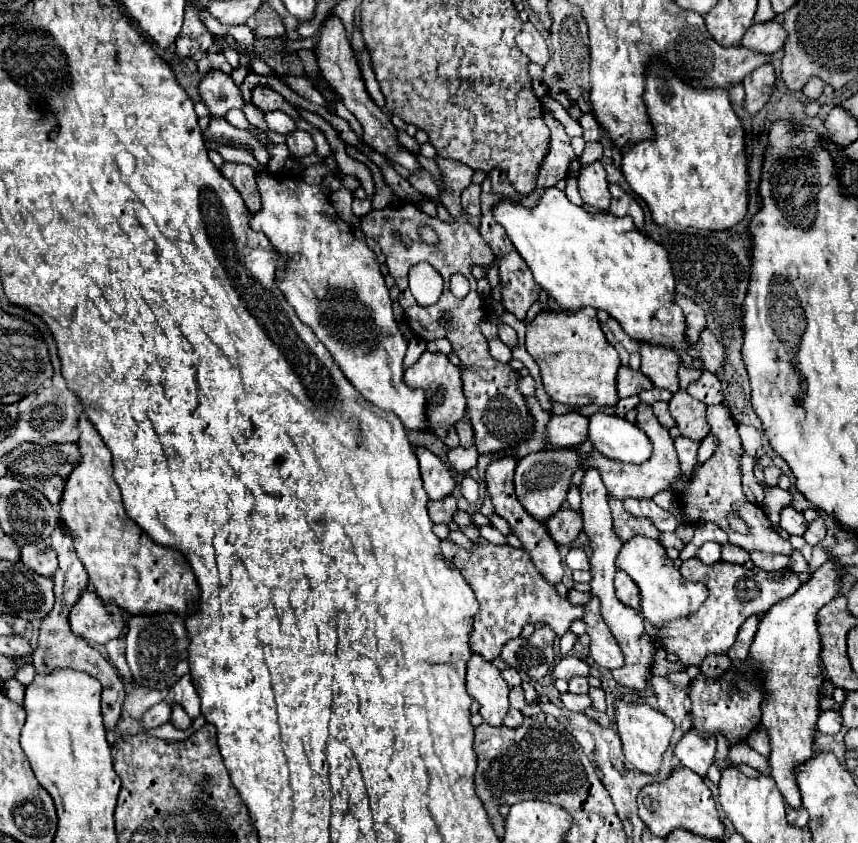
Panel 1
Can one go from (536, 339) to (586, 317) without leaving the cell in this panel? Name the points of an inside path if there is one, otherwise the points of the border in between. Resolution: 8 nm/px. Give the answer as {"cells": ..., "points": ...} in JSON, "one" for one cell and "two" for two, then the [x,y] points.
{"cells":"one","points":[[561,329]]}

